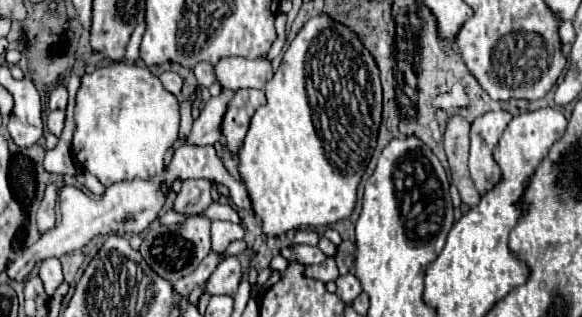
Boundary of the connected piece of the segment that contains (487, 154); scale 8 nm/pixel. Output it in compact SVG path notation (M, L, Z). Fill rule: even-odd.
M489 111L471 123L469 171L479 193L487 193L501 179L501 171L493 161L493 149L509 121L511 115L507 111Z

